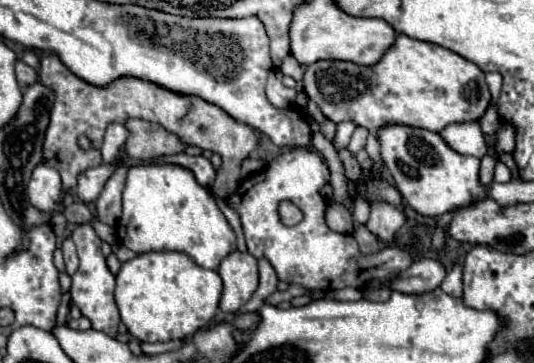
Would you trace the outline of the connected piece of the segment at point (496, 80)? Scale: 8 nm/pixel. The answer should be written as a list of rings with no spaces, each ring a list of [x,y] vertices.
[[[486,73],[486,83],[490,87],[490,93],[492,93],[492,103],[498,99],[500,95],[500,87],[502,87],[502,75],[498,73]]]

